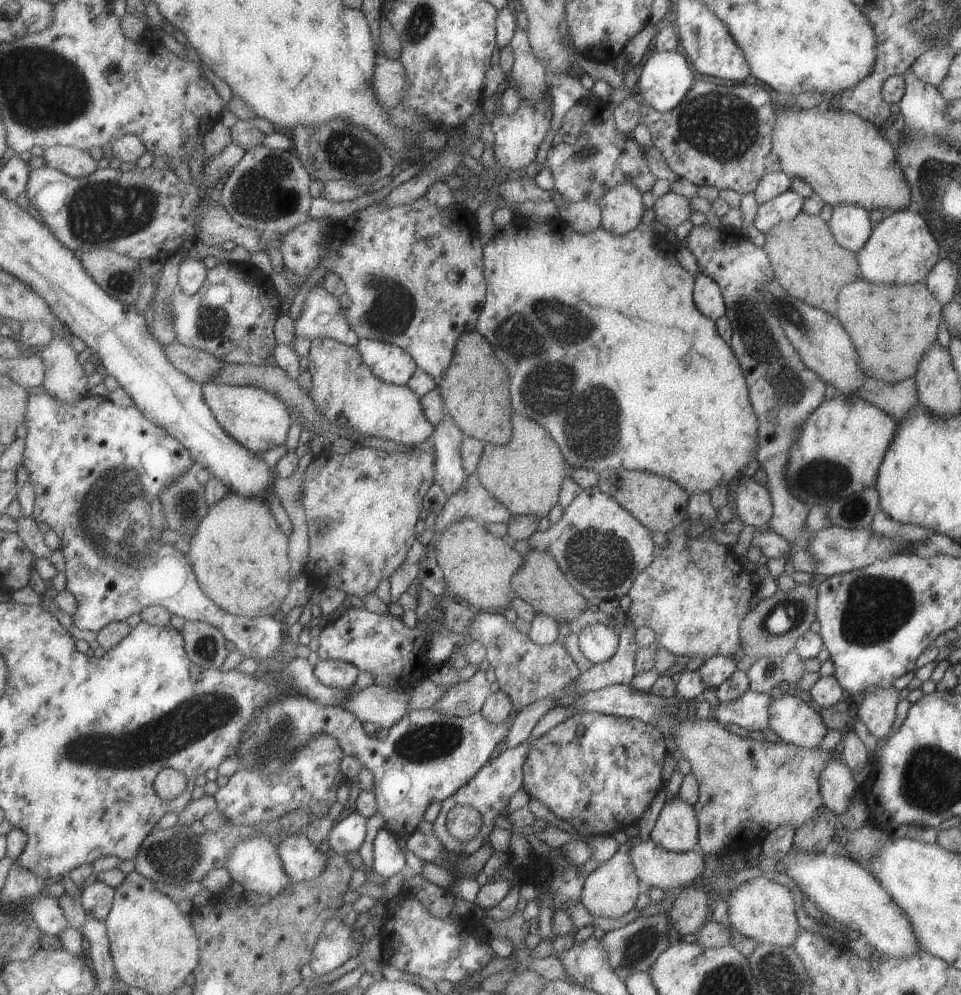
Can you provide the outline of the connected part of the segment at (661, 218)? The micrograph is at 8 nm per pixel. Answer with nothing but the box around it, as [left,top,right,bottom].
[652,191,693,230]

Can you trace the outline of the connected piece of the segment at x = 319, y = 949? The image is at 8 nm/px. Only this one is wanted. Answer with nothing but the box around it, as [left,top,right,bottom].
[309,916,361,977]

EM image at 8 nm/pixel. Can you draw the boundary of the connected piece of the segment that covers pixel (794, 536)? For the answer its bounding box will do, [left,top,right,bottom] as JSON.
[683,221,826,548]

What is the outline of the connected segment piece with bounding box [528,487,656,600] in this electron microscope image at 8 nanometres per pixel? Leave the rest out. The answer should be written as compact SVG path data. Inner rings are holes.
M598 487L584 488L571 506L564 507L563 516L559 521L550 525L545 532L536 532L528 538L528 542L531 548L549 552L556 557L573 588L588 600L613 600L627 595L636 576L653 562L653 550L656 547L651 540L651 531Z

